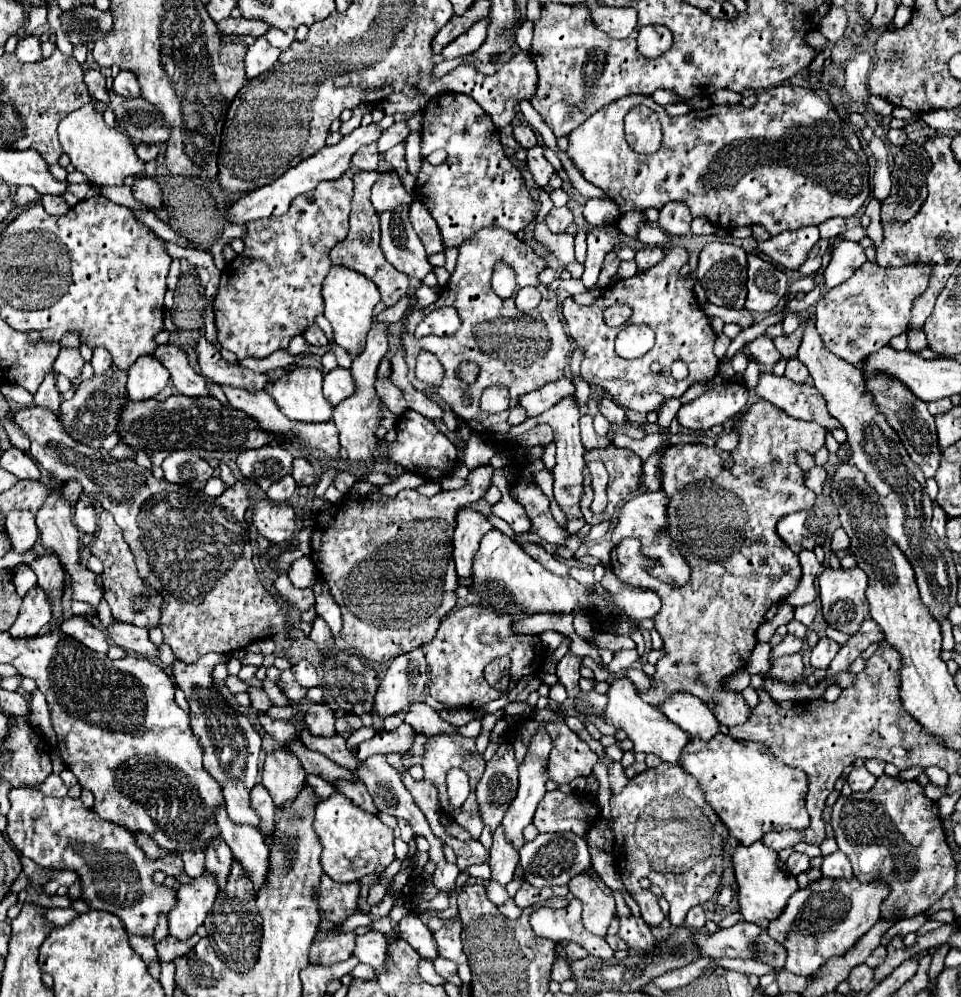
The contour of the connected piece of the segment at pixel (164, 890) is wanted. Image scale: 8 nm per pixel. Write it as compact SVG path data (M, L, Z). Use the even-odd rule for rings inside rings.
M11 789L11 809L7 813L7 837L13 847L41 867L71 869L81 877L83 899L91 909L101 909L117 915L129 933L153 935L159 913L169 913L175 905L175 889L153 883L153 873L164 871L182 884L193 882L182 873L183 862L177 853L151 861L135 845L131 831L103 821L93 809L85 809L81 799L55 799L37 789Z

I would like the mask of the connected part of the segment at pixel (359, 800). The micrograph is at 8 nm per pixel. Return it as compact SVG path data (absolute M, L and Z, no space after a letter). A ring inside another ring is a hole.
M337 781L335 783L339 793L343 793L345 797L349 797L357 807L363 807L367 813L373 813L377 815L377 807L373 805L371 801L371 795L367 793L365 785L361 781L355 781L355 783L349 783L349 781Z

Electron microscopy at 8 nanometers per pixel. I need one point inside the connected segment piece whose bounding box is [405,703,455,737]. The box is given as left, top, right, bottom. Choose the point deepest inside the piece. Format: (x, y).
(421, 717)

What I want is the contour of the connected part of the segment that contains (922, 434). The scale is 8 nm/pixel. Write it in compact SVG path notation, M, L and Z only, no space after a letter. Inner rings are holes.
M887 373L875 375L875 377L865 377L865 385L867 385L867 393L873 395L873 401L879 409L879 413L885 415L887 423L901 437L901 443L907 449L907 453L911 455L911 459L923 469L925 477L933 477L939 467L941 451L939 451L939 443L937 443L935 417L929 413L927 403L919 401L919 397L915 397L905 385L901 385L899 379L889 377Z

